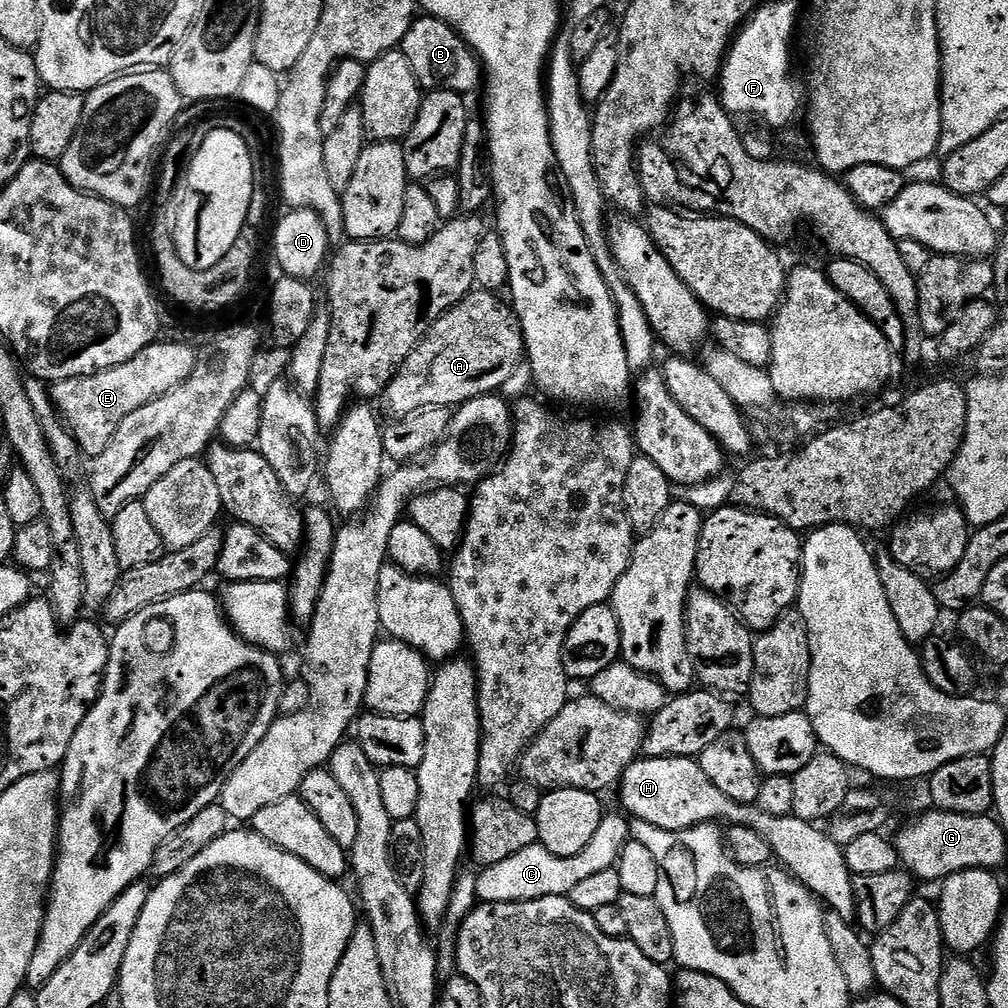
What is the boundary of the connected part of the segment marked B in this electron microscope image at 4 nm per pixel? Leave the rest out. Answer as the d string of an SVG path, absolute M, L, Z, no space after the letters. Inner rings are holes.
M427 14L413 19L406 38L402 38L400 53L410 62L410 70L421 89L437 92L469 94L482 84L482 65L468 43L446 22Z

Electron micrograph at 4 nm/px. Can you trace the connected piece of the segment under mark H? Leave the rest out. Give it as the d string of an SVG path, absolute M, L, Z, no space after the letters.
M691 756L686 758L637 758L624 772L618 785L618 791L620 791L620 804L625 808L623 811L632 820L641 820L650 826L658 826L662 830L681 832L699 824L715 821L717 819L715 816L721 816L722 819L729 820L727 822L729 825L740 825L762 834L762 838L766 838L770 846L775 863L785 869L789 876L794 877L803 888L807 888L825 909L837 912L839 916L845 918L855 917L856 899L852 890L854 877L846 866L843 847L836 845L828 836L827 831L813 821L803 820L794 815L771 816L761 808L751 804L739 804L726 798L726 794L722 794L722 790L718 790L718 786L714 786L714 782L706 778L699 759Z

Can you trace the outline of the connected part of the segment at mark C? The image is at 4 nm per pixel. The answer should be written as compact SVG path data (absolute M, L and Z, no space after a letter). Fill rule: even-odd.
M605 815L598 826L598 834L594 834L590 843L570 858L550 854L550 850L537 842L526 846L526 850L518 850L518 854L510 854L510 858L502 858L502 862L481 867L476 876L477 901L482 904L513 904L547 896L567 896L574 886L578 886L578 882L591 878L601 870L615 868L616 859L630 839L629 821L620 816Z

